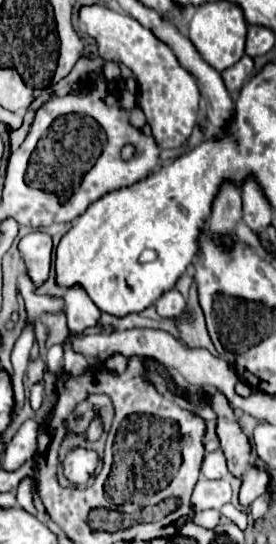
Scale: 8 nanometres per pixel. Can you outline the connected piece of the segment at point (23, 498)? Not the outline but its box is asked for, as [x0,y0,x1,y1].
[16,479,36,515]

